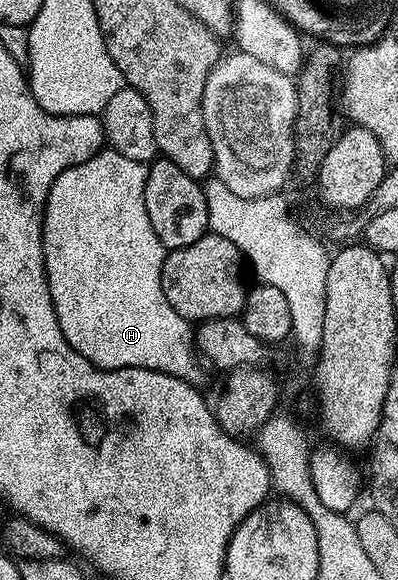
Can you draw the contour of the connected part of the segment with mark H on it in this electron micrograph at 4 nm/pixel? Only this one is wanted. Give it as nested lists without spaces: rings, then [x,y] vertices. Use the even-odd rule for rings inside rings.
[[[106,148],[101,153],[91,156],[91,160],[67,168],[53,181],[45,201],[45,223],[41,229],[43,252],[45,253],[45,275],[51,292],[51,304],[55,308],[55,316],[59,320],[59,328],[63,332],[67,344],[71,344],[71,348],[75,348],[75,352],[79,352],[79,356],[87,356],[87,360],[91,360],[91,364],[104,370],[147,368],[181,378],[185,382],[197,384],[200,383],[202,363],[199,361],[199,354],[195,349],[194,327],[189,319],[179,316],[179,312],[175,312],[175,308],[171,308],[167,296],[163,296],[161,273],[167,251],[159,240],[159,236],[155,236],[155,228],[151,228],[151,216],[147,216],[145,181],[148,175],[146,163],[139,160],[127,160],[127,156],[117,154],[111,148]]]

